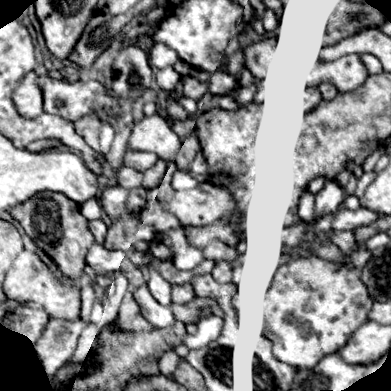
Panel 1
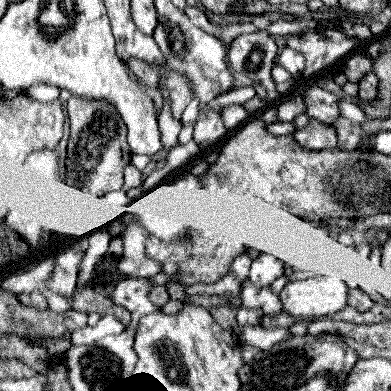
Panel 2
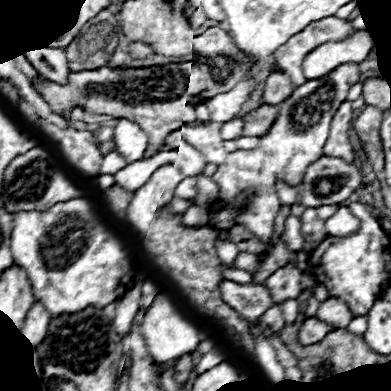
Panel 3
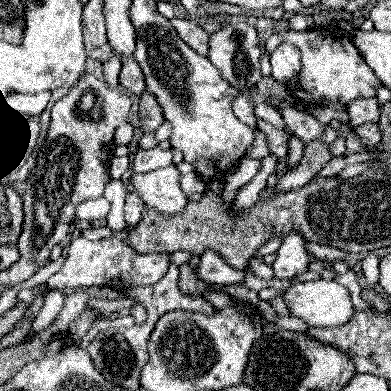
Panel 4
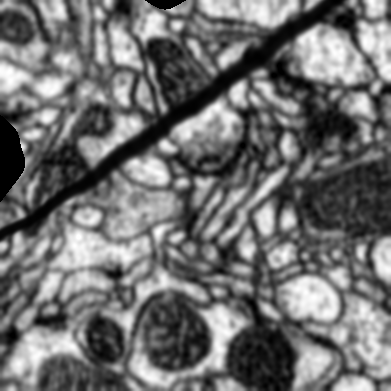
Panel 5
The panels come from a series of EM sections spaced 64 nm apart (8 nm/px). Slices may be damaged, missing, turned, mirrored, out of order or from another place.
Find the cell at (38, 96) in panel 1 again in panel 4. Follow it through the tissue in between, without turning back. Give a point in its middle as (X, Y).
(118, 1)

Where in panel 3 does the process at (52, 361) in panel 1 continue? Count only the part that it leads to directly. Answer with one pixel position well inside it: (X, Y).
(51, 64)

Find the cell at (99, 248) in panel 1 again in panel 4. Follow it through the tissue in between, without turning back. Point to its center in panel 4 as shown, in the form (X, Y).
(98, 208)

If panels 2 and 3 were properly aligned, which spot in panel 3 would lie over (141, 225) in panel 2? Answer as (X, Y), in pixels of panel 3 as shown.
(128, 200)

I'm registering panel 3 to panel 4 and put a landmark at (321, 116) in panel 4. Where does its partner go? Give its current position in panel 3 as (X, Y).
(305, 283)

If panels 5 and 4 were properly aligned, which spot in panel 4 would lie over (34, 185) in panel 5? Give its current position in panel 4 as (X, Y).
(27, 174)

